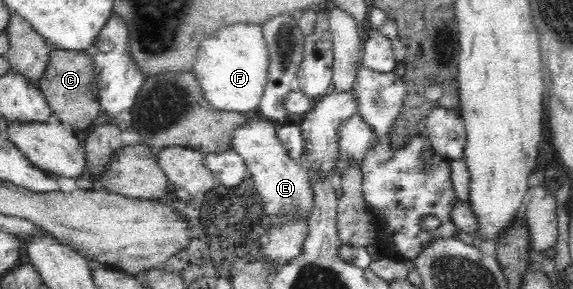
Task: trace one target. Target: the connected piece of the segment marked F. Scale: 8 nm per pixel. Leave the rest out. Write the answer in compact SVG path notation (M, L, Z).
M259 23L225 26L207 38L193 66L193 74L209 105L225 112L246 113L255 110L268 81L269 55L263 28Z

